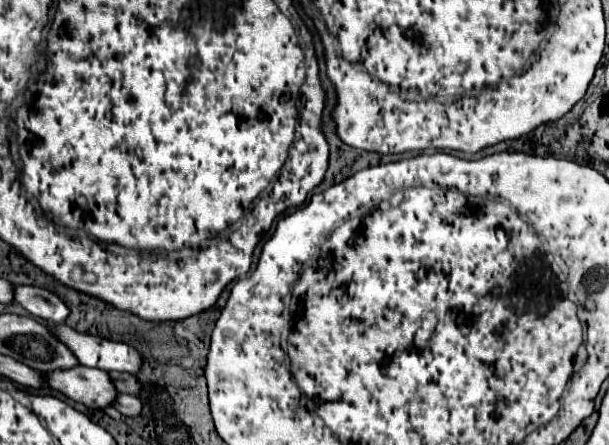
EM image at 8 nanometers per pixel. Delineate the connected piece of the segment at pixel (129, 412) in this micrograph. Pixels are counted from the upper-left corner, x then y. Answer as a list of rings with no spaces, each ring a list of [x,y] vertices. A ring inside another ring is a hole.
[[[119,395],[115,401],[115,407],[121,411],[123,417],[139,417],[141,415],[141,399],[133,395]]]

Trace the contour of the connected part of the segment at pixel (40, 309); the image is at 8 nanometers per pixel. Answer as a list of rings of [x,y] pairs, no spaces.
[[[15,287],[15,301],[23,305],[31,315],[45,319],[47,323],[59,325],[65,323],[69,317],[69,307],[55,293],[41,287]]]

